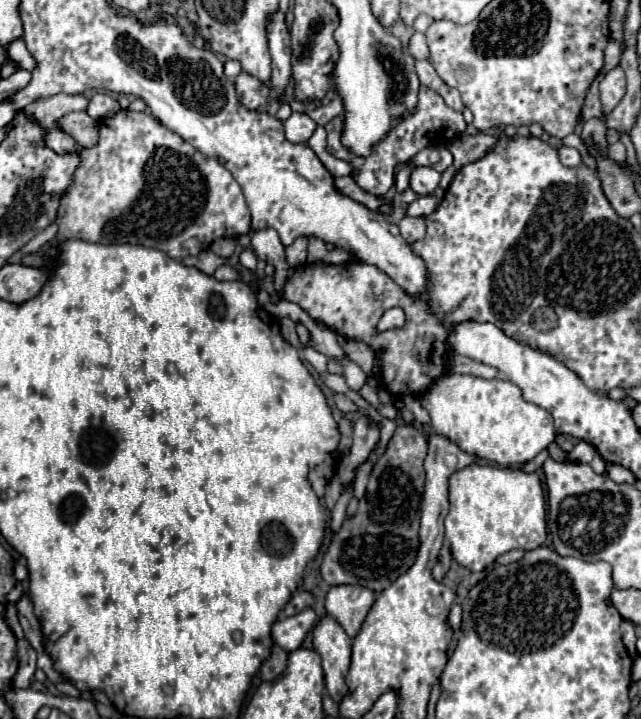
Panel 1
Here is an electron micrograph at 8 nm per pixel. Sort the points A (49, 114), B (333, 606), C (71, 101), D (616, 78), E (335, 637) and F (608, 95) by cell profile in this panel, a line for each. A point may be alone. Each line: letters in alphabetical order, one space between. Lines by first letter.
A C
B
D F
E

